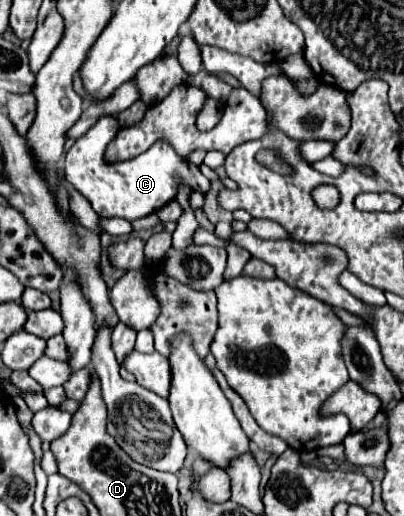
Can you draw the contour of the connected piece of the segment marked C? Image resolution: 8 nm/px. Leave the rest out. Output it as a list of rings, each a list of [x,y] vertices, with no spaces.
[[[101,117],[83,137],[65,155],[65,179],[81,195],[89,199],[95,213],[101,217],[123,217],[127,221],[145,217],[159,211],[163,205],[175,199],[181,185],[187,185],[191,191],[205,193],[209,189],[207,177],[193,165],[189,165],[169,143],[155,143],[147,153],[137,155],[135,159],[107,165],[103,161],[103,151],[119,131],[119,121],[115,117]]]

